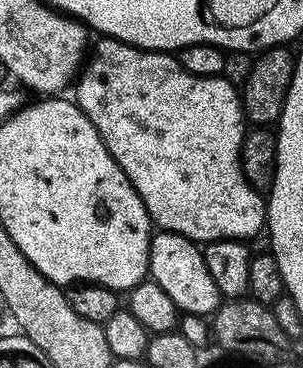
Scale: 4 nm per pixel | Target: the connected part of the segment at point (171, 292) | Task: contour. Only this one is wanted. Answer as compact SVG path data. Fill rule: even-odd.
M158 230L151 237L148 274L156 284L160 284L160 288L164 288L164 292L168 292L168 296L172 296L182 314L210 316L223 301L221 292L208 272L208 264L204 264L199 243L176 232Z

